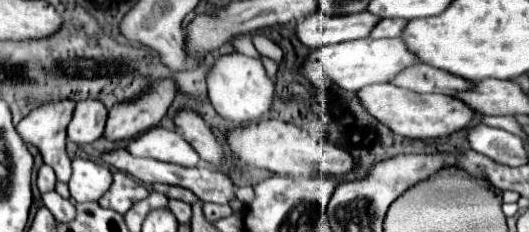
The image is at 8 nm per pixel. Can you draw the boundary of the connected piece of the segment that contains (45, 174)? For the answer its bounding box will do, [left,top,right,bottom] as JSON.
[36,164,56,194]

